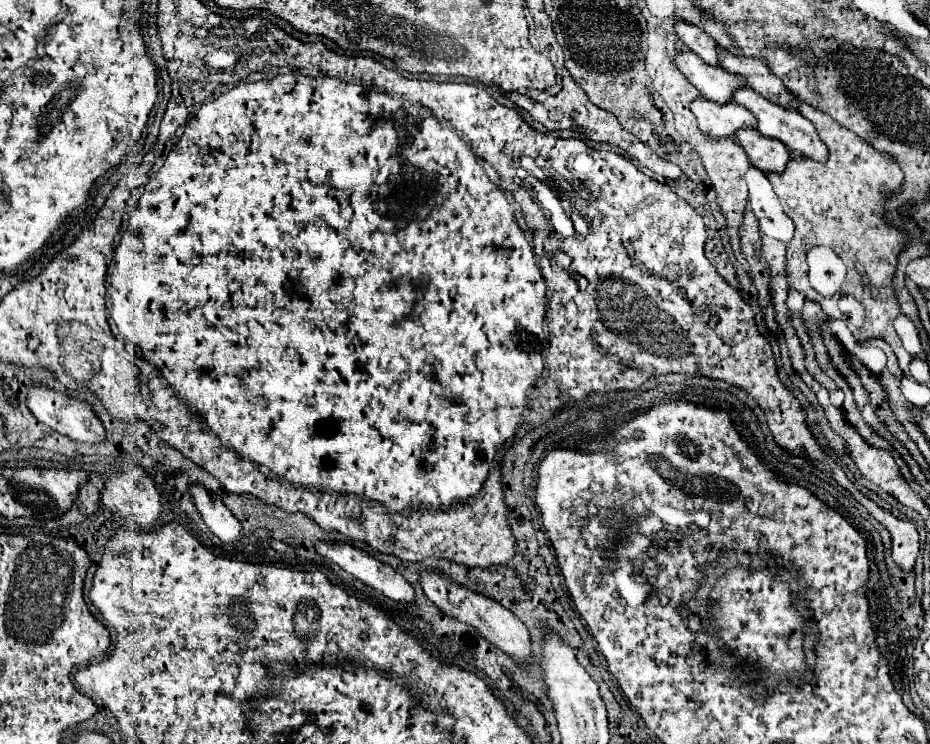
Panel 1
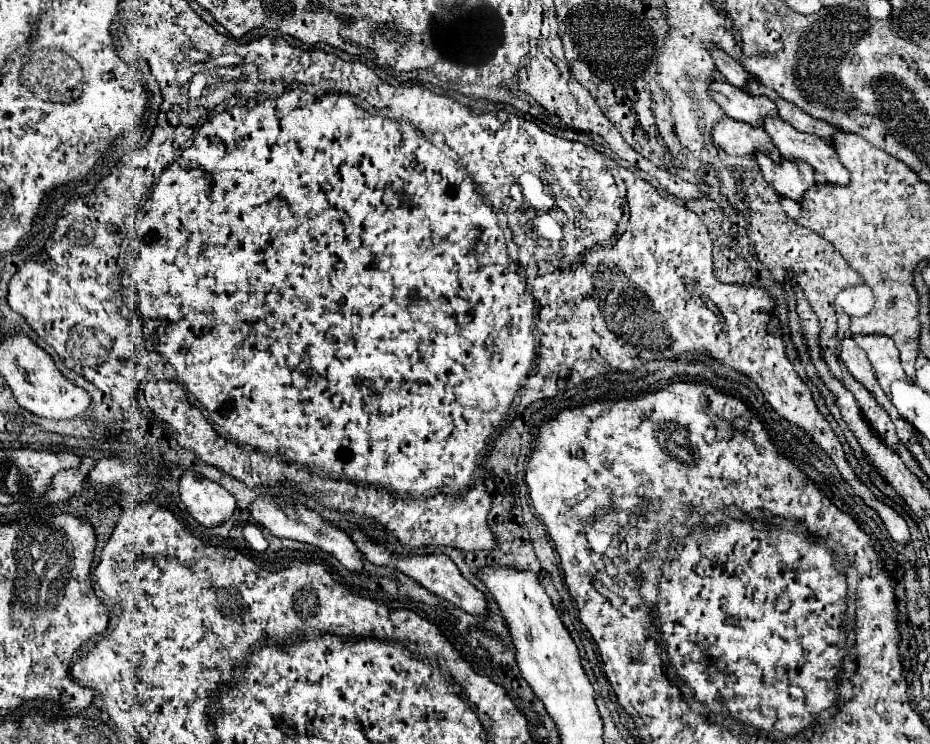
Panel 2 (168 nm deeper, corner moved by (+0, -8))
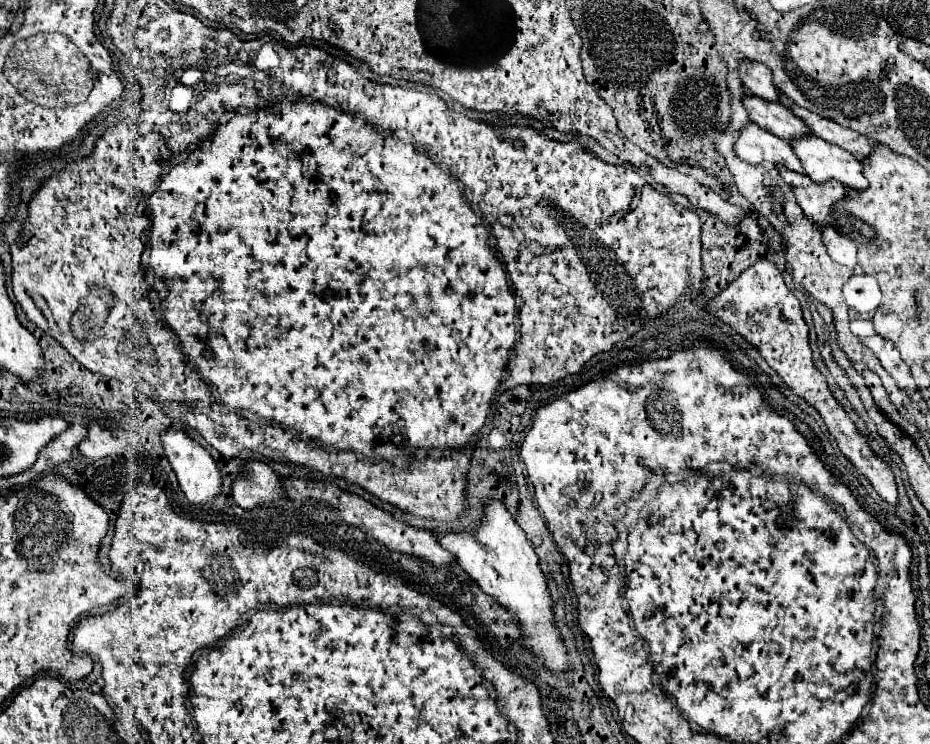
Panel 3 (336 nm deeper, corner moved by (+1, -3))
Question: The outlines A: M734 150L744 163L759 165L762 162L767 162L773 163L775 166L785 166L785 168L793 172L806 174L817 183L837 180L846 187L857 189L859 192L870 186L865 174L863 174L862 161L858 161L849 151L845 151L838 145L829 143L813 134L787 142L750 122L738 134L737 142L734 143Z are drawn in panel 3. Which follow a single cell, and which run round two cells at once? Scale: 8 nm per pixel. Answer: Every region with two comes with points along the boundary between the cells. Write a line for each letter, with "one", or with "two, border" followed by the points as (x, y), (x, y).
A: two, border (790, 142), (792, 151), (806, 173)

